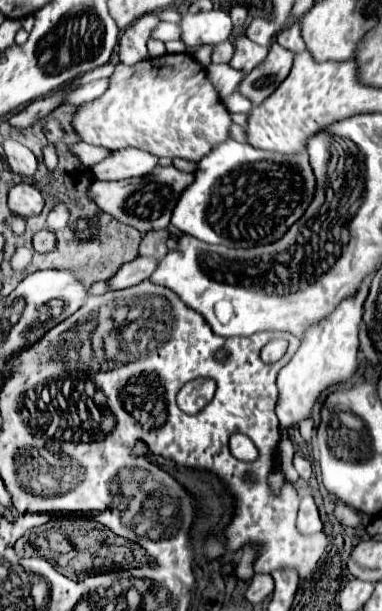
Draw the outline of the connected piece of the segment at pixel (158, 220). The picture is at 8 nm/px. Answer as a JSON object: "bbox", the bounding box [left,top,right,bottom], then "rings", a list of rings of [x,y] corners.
{"bbox":[88,166,194,234],"rings":[[[158,166],[154,172],[150,172],[146,178],[128,178],[118,182],[92,182],[88,192],[90,200],[102,208],[102,212],[114,216],[114,220],[136,228],[140,234],[146,234],[150,230],[162,230],[170,224],[172,210],[186,186],[190,186],[194,180],[192,174],[180,172],[174,166]]]}

